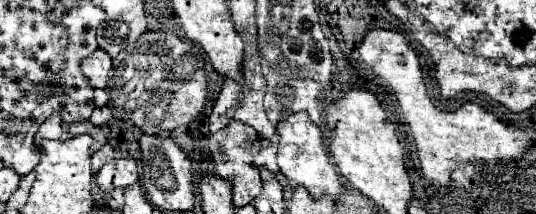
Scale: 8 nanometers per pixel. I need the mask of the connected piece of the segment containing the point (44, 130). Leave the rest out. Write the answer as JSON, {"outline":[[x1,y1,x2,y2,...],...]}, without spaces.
{"outline":[[51,116,39,126,39,132,35,134,35,144,39,146,41,140,45,140,45,138,53,138,53,140,65,138,65,132,61,130,61,116]]}

